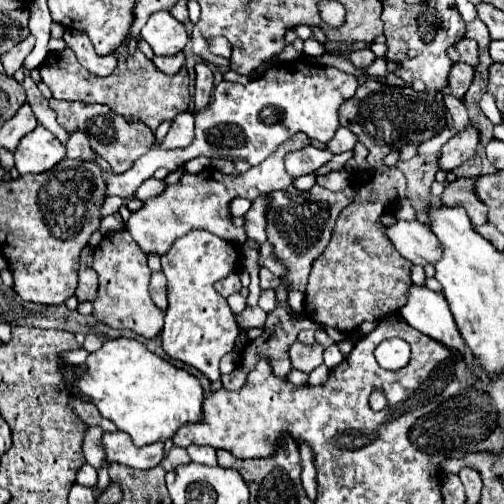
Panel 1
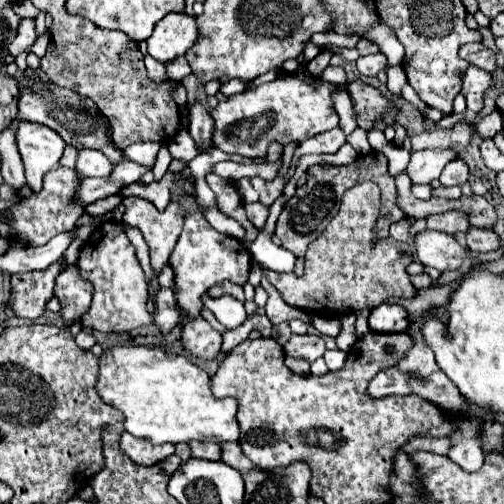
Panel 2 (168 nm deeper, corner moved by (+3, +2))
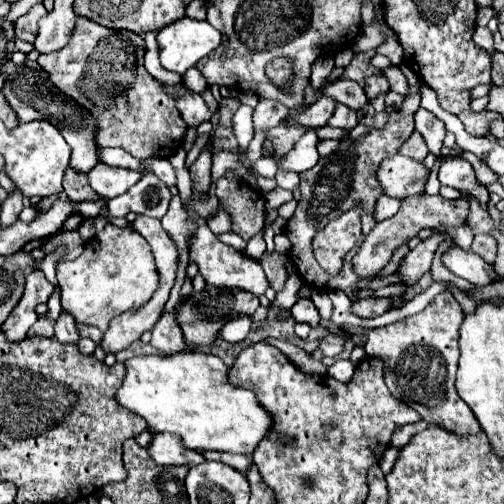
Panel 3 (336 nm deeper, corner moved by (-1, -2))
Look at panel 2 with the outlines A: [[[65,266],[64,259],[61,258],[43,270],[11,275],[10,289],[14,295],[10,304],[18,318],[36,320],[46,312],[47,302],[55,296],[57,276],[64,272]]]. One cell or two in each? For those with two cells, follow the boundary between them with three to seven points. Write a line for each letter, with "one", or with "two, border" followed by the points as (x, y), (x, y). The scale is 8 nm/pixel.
A: one

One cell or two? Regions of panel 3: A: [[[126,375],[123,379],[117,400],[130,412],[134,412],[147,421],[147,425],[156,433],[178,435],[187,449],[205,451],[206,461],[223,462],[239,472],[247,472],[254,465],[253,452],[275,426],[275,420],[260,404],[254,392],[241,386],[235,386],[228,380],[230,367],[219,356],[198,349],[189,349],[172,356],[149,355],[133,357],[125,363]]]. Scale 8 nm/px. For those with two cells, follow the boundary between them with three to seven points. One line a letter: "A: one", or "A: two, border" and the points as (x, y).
A: two, border (205, 451), (231, 451), (251, 456)

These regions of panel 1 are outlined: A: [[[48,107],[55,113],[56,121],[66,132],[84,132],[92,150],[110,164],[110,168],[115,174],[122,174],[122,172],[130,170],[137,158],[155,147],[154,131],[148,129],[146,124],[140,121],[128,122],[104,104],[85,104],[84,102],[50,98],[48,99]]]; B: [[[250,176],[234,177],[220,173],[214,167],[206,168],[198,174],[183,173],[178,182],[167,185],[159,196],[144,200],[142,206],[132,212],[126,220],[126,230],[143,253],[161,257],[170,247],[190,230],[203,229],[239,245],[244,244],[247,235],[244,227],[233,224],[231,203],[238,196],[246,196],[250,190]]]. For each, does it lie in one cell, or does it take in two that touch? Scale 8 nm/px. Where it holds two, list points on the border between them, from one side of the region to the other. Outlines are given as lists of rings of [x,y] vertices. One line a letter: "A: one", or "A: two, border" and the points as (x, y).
A: one
B: one

